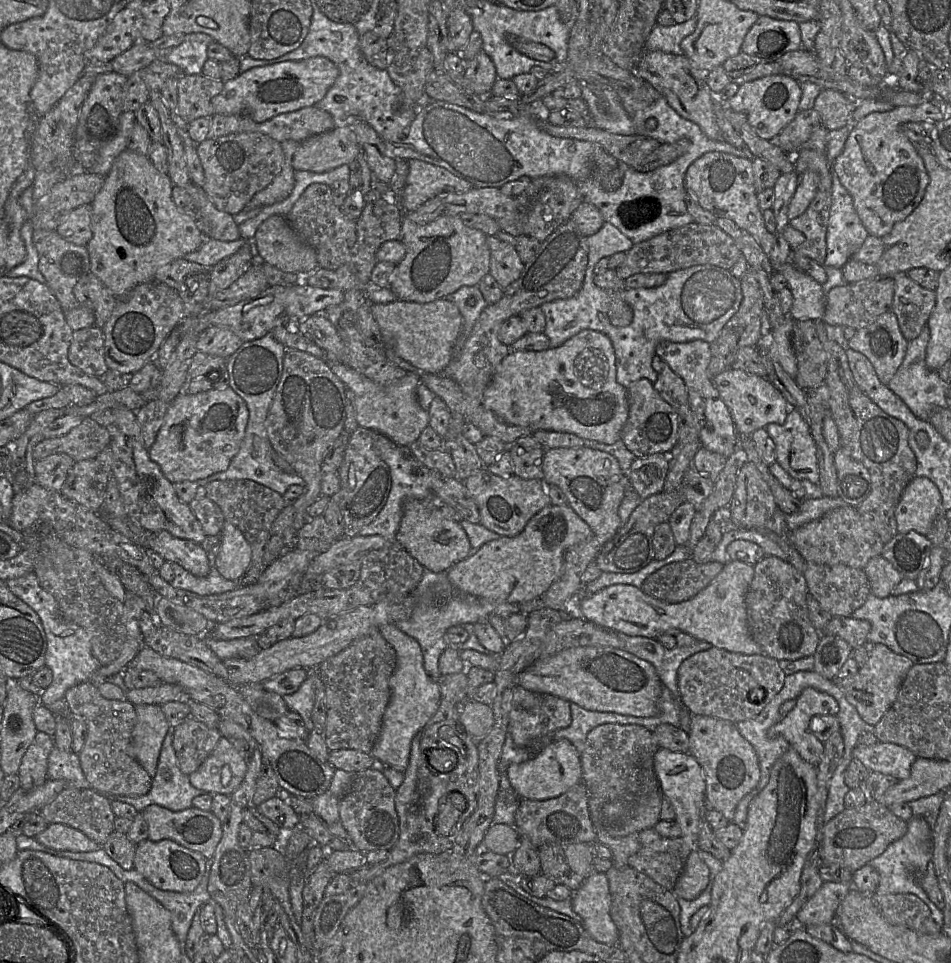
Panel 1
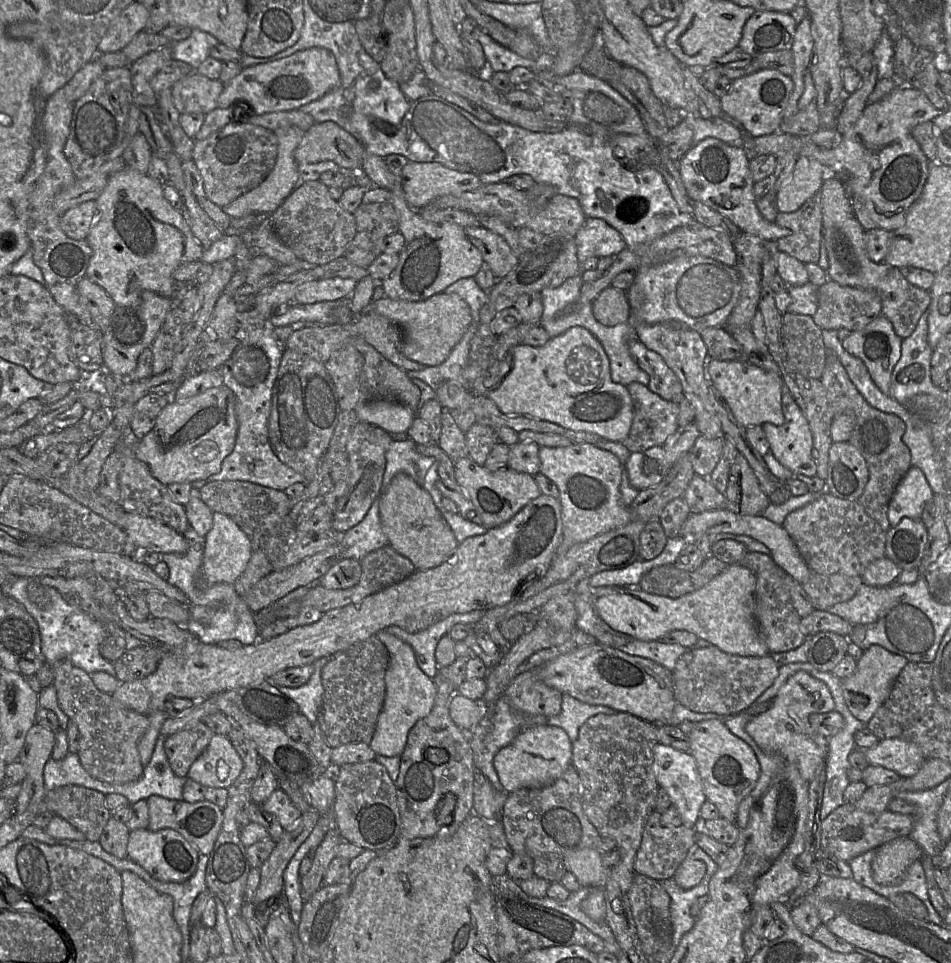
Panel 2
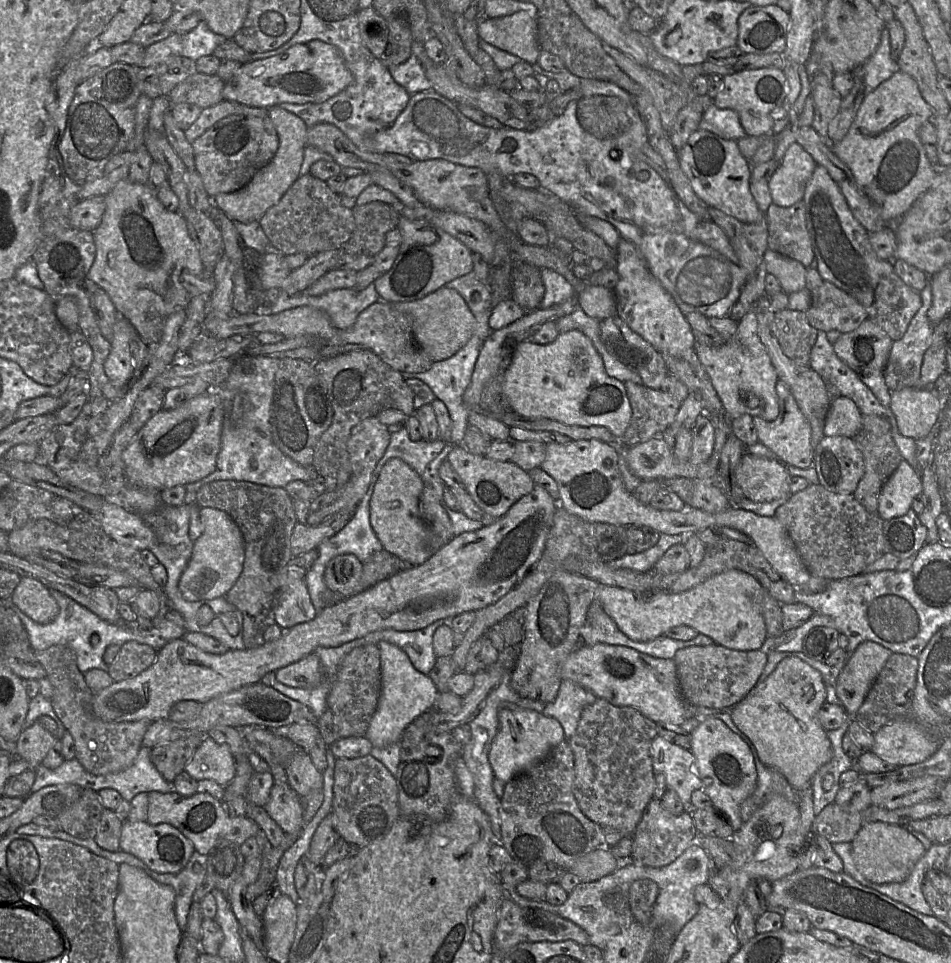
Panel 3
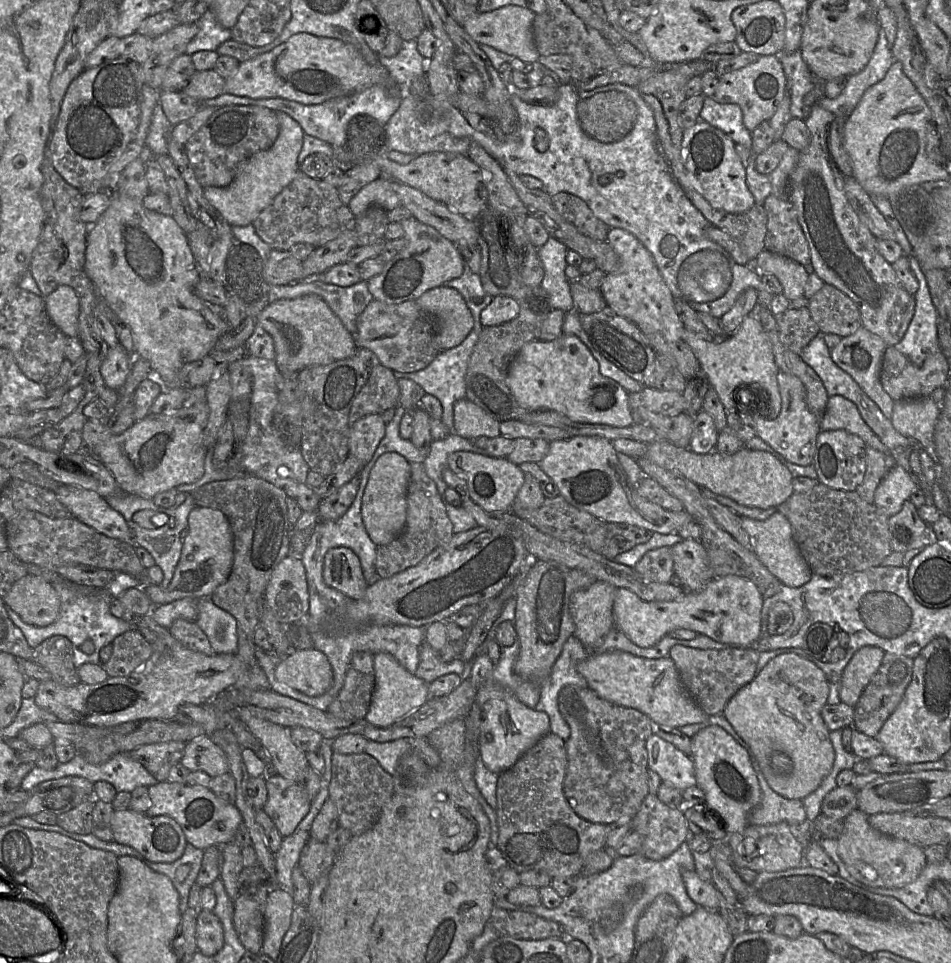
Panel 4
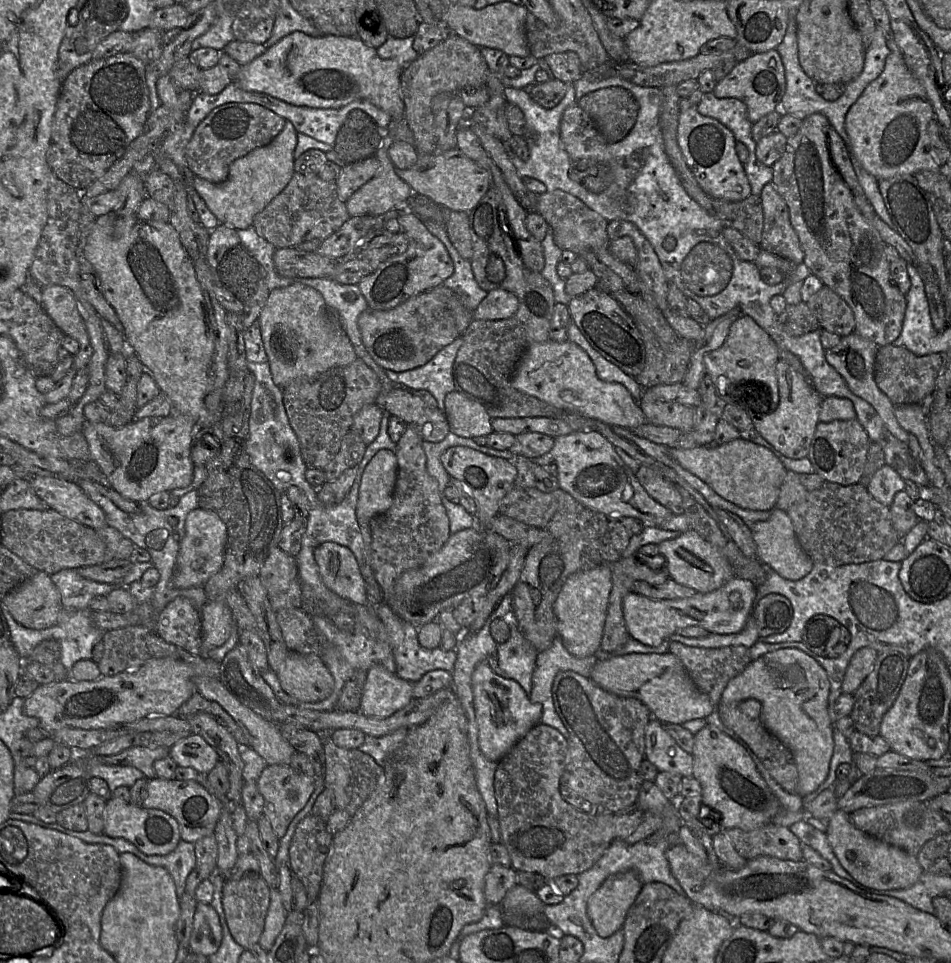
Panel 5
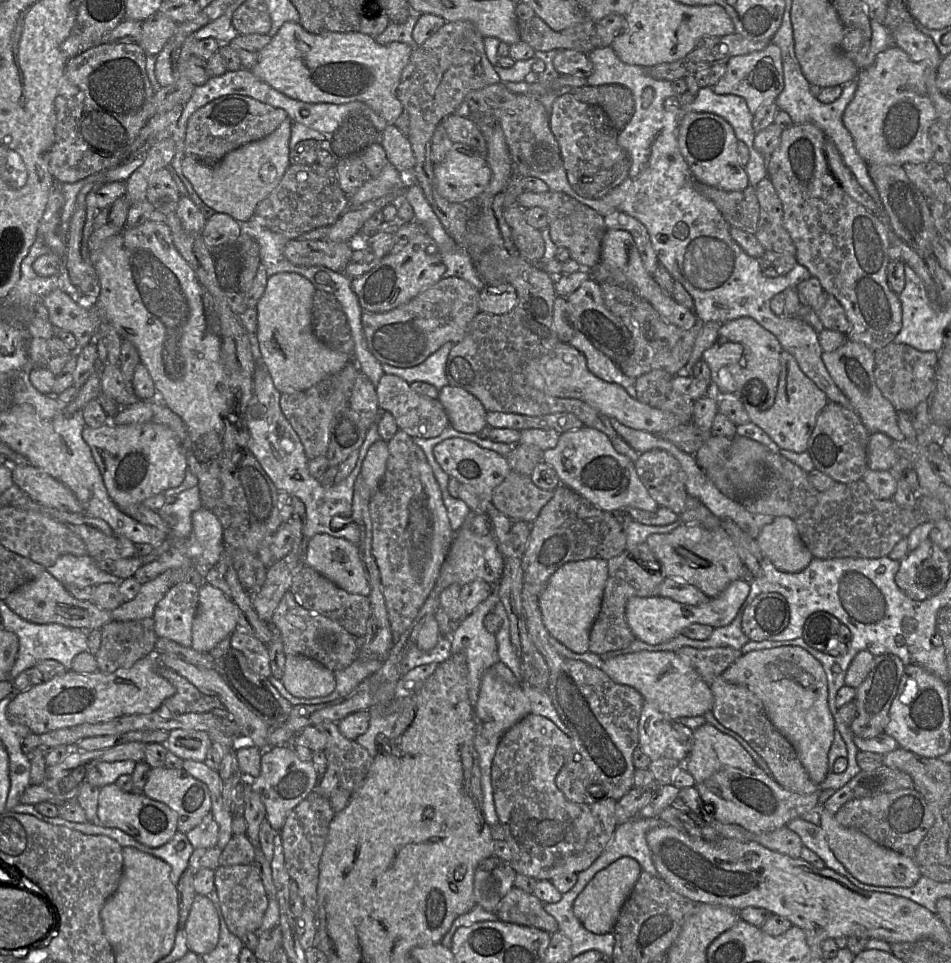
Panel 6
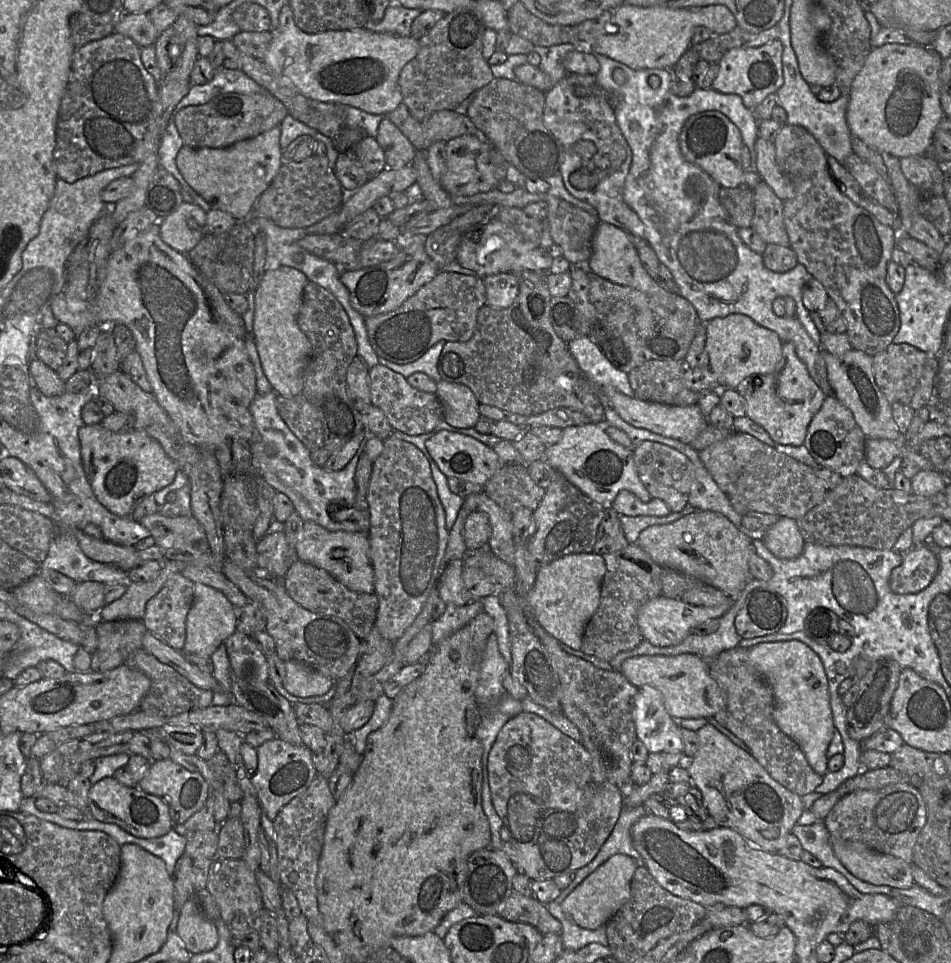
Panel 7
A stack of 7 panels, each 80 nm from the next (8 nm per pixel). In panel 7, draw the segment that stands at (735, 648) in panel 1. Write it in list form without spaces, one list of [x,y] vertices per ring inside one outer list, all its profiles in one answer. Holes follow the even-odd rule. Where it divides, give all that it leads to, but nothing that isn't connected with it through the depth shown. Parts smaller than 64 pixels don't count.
[[[659,596],[649,600],[638,611],[637,623],[645,640],[654,646],[668,647],[681,643],[694,628],[709,619],[721,618],[730,609],[729,604],[716,606],[696,606],[681,599]]]

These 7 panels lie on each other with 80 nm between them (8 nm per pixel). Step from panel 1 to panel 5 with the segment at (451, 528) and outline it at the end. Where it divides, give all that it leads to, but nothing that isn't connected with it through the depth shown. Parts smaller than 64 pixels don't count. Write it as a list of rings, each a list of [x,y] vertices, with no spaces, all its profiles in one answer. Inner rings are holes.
[[[389,449],[379,450],[367,464],[356,507],[360,528],[371,529],[371,521],[391,507],[397,472],[397,457]]]

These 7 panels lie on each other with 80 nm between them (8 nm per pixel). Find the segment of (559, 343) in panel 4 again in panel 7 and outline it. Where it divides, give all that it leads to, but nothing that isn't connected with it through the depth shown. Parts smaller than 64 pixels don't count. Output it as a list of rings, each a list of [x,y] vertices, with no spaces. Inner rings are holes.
[[[597,389],[606,406],[613,408],[620,417],[637,428],[644,428],[665,437],[671,437],[689,444],[707,425],[708,419],[702,414],[698,404],[687,406],[667,405],[630,397],[616,389]]]

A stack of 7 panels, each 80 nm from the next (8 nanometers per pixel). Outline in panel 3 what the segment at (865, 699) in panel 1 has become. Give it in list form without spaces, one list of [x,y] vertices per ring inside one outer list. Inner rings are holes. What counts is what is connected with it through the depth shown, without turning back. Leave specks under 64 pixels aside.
[[[867,641],[849,658],[837,680],[837,695],[850,716],[855,716],[892,654],[880,644]]]

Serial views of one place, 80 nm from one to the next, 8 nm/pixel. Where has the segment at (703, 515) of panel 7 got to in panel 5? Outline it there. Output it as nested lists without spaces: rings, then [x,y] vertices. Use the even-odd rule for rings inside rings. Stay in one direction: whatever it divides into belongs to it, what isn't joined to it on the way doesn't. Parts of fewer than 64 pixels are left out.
[[[690,529],[675,539],[665,540],[658,544],[658,548],[666,558],[670,578],[697,593],[712,592],[735,577],[733,568],[723,553],[696,530]]]

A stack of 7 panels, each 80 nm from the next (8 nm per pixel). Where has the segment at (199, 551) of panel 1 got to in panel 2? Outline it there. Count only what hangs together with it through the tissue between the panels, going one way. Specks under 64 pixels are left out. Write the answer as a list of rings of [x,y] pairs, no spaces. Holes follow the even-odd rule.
[[[125,511],[125,527],[129,540],[138,549],[145,549],[161,554],[184,554],[188,549],[187,540],[159,520]]]

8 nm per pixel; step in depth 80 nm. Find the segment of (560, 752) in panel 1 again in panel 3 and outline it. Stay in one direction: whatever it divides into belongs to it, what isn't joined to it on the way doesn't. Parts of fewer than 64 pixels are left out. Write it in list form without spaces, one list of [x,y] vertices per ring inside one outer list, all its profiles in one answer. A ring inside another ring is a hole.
[[[503,708],[498,712],[499,729],[489,751],[489,763],[496,779],[506,784],[546,759],[551,750],[565,740],[560,723],[533,710]]]

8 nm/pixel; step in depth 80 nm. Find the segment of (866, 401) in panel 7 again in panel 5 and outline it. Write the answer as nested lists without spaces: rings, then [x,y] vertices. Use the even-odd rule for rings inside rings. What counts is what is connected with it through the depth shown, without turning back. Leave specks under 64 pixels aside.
[[[852,332],[842,337],[835,347],[826,350],[827,362],[843,377],[849,389],[860,398],[867,401],[881,417],[885,427],[898,440],[908,444],[908,432],[906,432],[896,420],[894,415],[895,405],[877,386],[874,379],[874,363],[879,346],[873,341],[867,340]]]

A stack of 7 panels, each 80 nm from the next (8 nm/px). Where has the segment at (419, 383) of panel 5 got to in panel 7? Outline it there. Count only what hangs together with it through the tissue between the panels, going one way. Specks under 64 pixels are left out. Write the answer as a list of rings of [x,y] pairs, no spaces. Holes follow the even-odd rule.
[[[446,340],[437,342],[420,358],[408,364],[396,364],[381,357],[379,357],[379,363],[392,371],[403,375],[405,378],[416,372],[422,372],[427,374],[435,382],[439,382],[442,379],[437,365],[443,346],[446,342]]]

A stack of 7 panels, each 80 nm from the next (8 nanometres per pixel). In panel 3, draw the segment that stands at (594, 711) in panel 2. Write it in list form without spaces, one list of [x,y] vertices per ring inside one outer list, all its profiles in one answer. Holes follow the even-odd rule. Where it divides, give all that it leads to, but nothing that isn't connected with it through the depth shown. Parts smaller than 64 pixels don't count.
[[[562,679],[556,699],[545,704],[541,714],[558,721],[564,730],[565,740],[569,740],[577,729],[583,710],[596,699],[589,690],[571,680]]]

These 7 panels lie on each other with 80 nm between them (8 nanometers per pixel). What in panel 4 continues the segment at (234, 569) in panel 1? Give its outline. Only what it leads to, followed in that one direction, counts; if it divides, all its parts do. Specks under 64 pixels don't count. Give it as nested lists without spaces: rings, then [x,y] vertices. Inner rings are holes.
[[[196,506],[188,516],[187,534],[171,582],[166,588],[142,582],[141,589],[154,605],[182,598],[210,598],[214,590],[227,580],[233,557],[233,533],[228,518],[218,509]]]

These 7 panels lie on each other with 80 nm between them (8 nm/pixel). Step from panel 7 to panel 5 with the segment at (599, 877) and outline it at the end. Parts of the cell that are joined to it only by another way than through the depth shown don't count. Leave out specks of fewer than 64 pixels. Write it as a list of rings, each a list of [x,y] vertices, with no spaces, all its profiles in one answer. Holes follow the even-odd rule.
[[[628,870],[606,879],[590,896],[587,914],[600,937],[607,938],[622,928],[642,885],[638,874]]]

